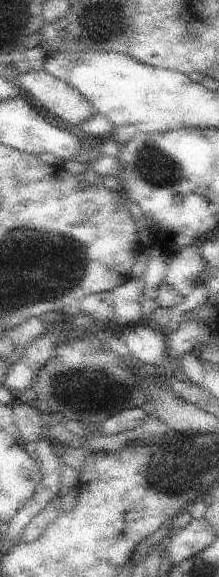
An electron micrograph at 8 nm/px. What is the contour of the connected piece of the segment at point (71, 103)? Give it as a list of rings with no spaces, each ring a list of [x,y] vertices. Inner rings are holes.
[[[44,69],[21,74],[19,85],[28,99],[64,126],[77,130],[78,126],[95,114],[95,108],[77,88],[48,74]]]

